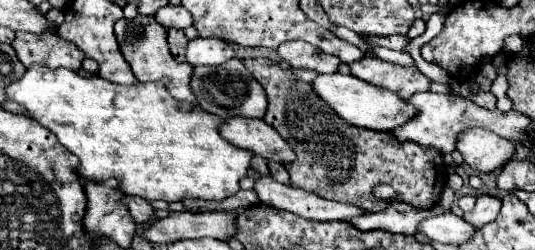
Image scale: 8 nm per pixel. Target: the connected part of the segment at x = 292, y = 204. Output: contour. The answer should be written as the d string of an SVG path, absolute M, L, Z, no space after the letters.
M263 176L255 182L255 190L259 194L261 204L293 212L297 216L303 216L305 220L315 222L331 222L331 220L345 220L349 222L355 216L367 214L367 210L357 208L353 204L339 204L331 200L321 200L319 196L313 196L311 192L281 184L273 180L271 176Z

